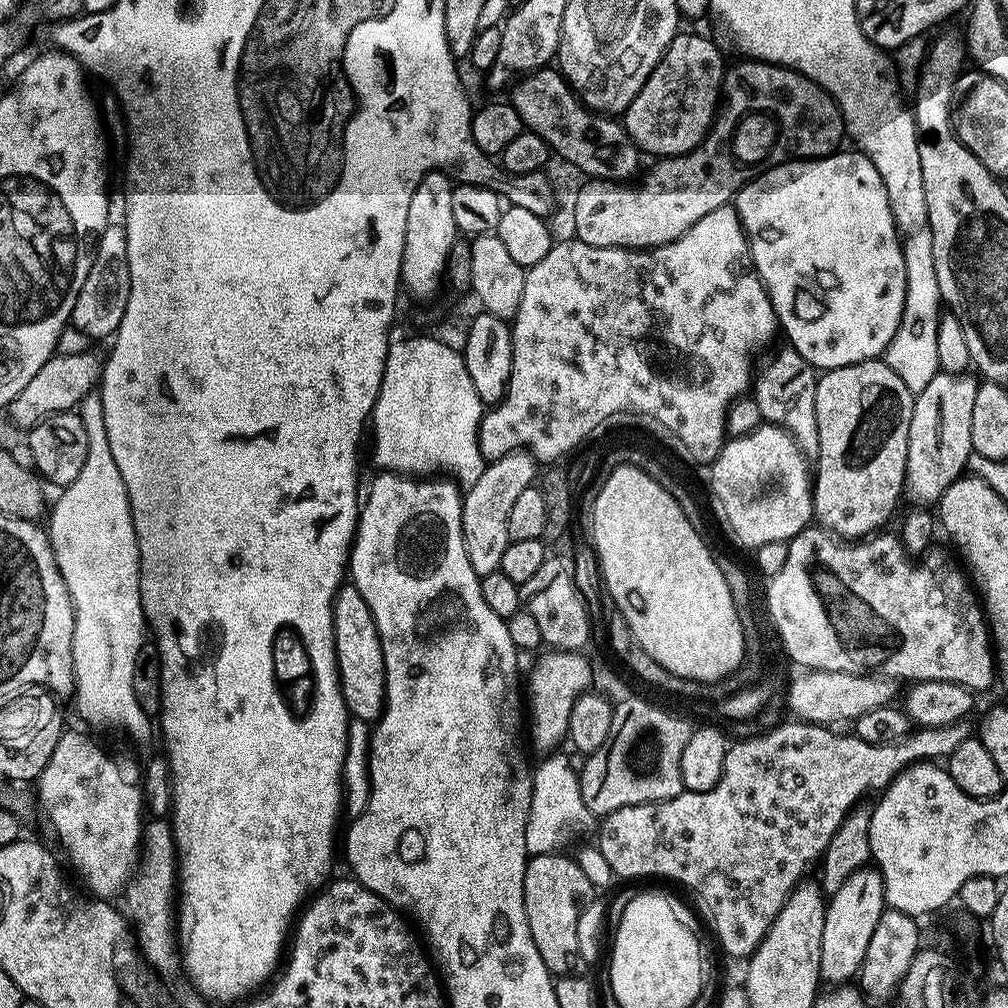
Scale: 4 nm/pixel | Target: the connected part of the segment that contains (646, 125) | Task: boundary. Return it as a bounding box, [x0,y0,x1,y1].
[622,31,724,158]

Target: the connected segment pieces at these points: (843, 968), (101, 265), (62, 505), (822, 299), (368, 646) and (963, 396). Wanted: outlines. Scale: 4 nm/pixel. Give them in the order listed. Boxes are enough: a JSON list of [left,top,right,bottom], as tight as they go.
[[820,867,884,986],[71,222,130,337],[46,390,154,744],[734,150,906,370],[332,582,384,722],[903,371,978,506]]

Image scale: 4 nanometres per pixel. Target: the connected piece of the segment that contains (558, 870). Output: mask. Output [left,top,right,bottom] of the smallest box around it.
[524,854,594,977]

